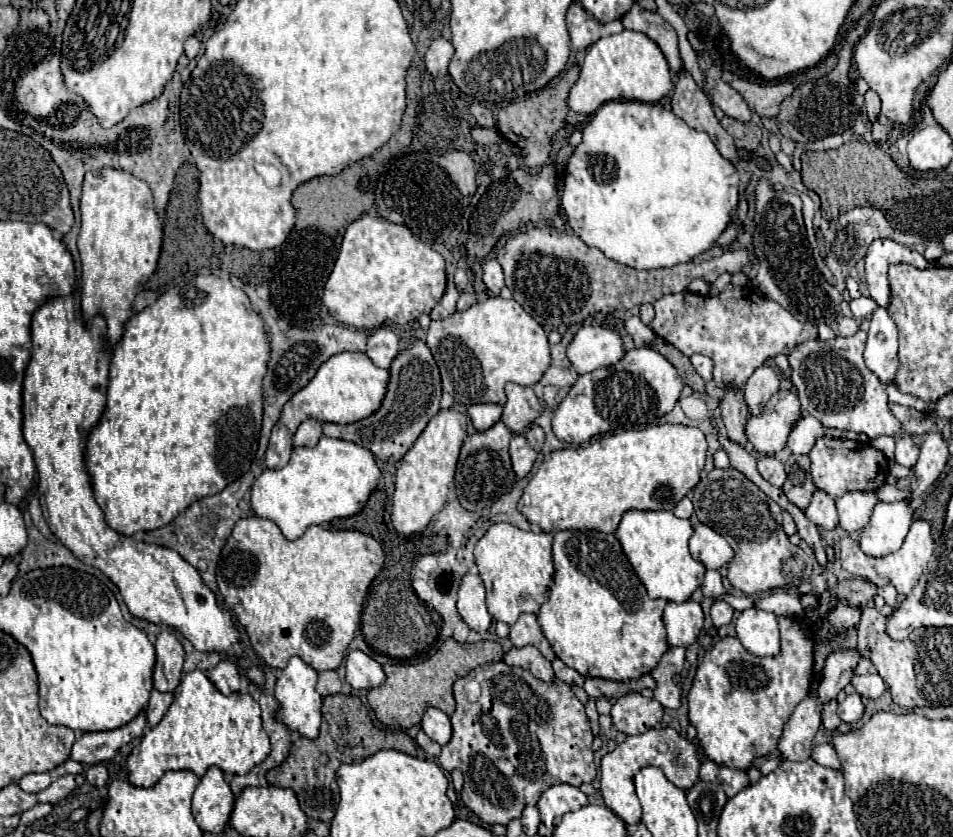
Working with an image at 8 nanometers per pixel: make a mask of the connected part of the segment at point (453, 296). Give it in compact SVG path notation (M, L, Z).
M447 285L447 291L445 295L441 297L439 305L435 305L435 309L431 311L431 319L435 317L447 317L455 311L455 303L457 303L457 297L459 297L459 291L453 287L453 285Z

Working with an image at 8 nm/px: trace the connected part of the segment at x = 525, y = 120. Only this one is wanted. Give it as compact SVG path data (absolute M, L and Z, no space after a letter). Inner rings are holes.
M571 67L557 79L557 83L553 87L547 85L539 93L531 93L525 99L515 99L511 105L507 105L499 111L497 129L501 131L501 135L507 141L511 141L523 149L527 167L543 167L549 161L551 137L555 135L555 131L559 131L561 127L567 125L567 111L569 111L567 97L569 97L569 89L575 85L577 77L579 77L579 67Z

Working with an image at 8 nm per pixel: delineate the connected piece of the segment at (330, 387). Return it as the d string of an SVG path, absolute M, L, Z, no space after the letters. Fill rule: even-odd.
M339 353L331 357L331 361L325 361L319 367L319 373L311 379L311 383L295 393L291 401L287 401L281 419L273 427L271 441L265 453L265 465L267 469L281 469L291 459L291 437L305 419L317 419L317 421L329 421L329 423L357 423L369 415L373 415L387 393L389 383L389 369L377 367L365 353Z

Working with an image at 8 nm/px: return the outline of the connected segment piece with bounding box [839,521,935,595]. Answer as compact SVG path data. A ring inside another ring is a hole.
M913 521L911 529L909 529L909 533L907 533L907 537L905 537L905 541L903 541L903 547L901 547L899 551L887 555L887 557L881 557L881 559L867 557L867 555L859 549L857 541L853 541L851 537L843 537L843 539L839 541L839 545L841 545L841 561L843 561L843 567L845 567L849 573L861 575L861 577L869 579L869 581L875 583L875 585L883 585L883 583L889 581L889 583L897 589L897 593L901 593L901 595L909 595L909 593L913 591L913 587L917 585L919 577L921 577L923 571L927 569L927 561L929 561L929 557L933 555L933 547L935 547L935 545L933 545L933 539L931 539L931 527L929 527L927 521Z

